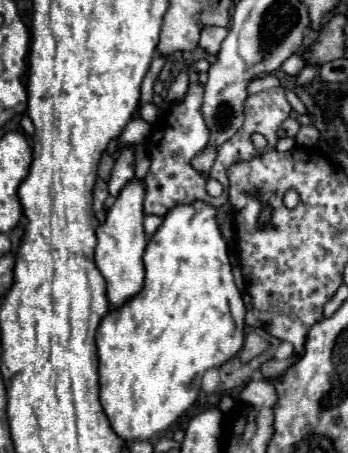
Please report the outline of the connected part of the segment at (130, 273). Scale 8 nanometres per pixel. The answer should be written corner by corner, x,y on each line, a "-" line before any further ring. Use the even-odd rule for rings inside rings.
140,179
128,181
120,191
120,195
116,197
114,205
106,211
104,223
96,227
98,245
94,259
96,259
96,267
104,271
110,305
120,305
120,301
128,301
128,297
132,297
132,293
138,293
140,285
144,285
144,263
142,263
142,255
146,249
146,237
142,229
144,195
146,195
144,181

